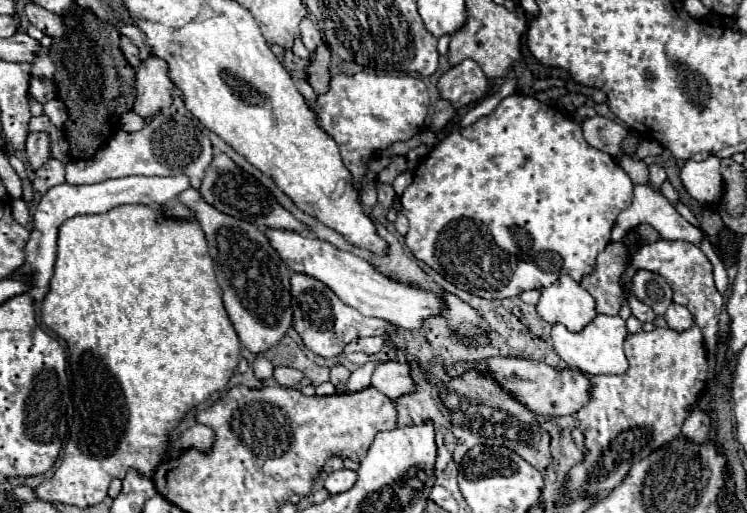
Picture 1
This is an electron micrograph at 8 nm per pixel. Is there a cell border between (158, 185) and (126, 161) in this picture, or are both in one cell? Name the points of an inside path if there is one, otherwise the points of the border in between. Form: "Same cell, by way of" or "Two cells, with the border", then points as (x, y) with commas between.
Two cells, with the border (94, 184), (105, 182), (105, 180), (136, 175), (153, 177), (186, 174), (186, 177), (189, 177), (190, 180), (190, 187)

